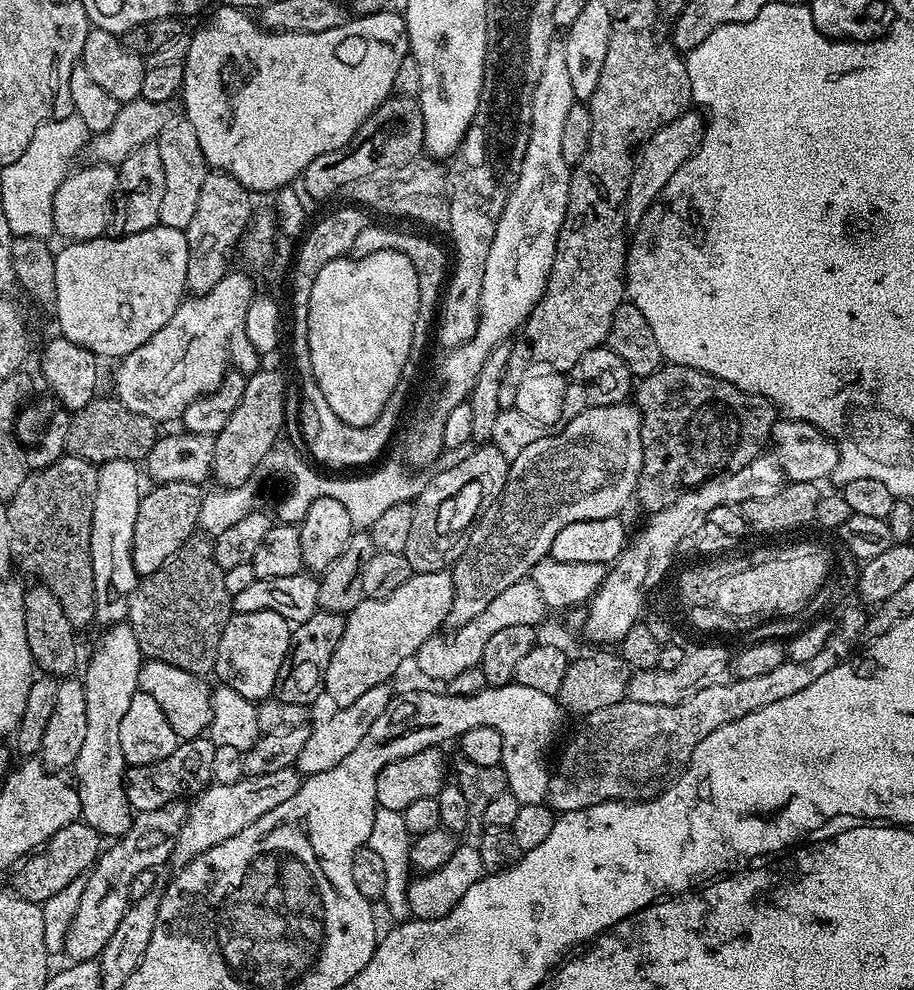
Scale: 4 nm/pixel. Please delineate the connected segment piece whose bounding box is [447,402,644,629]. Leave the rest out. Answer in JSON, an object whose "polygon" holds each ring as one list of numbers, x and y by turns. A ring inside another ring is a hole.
{"polygon":[[628,402,585,409,568,425,565,423,557,436,542,434,510,460,504,489,497,494,493,504,491,501,481,511,474,527,467,533,459,558,451,565,454,602,450,606,447,623,452,624,453,629,470,622,470,618,478,618,478,614,482,614,482,610,502,594,502,590,525,579,532,567,551,553,554,538,558,538,558,530,562,530,562,526,570,526,570,522,620,516,628,499,631,501,635,497,636,483,644,465,640,411]]}

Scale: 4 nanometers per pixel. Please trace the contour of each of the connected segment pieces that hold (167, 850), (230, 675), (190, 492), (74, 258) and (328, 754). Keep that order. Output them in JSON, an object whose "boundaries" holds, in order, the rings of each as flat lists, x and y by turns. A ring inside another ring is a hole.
{"boundaries":[[[184,802,167,804,164,808,158,810,139,813,124,835,113,839,109,843,112,845,109,848,107,845,101,851,100,859,97,860,96,865,91,868,83,881,83,884,85,883,84,889,80,892,80,901,76,904,76,913,73,914,72,921,68,924,68,933,64,936,64,952,69,956,67,958,69,961,96,960,99,957,130,905,132,900,130,882,134,882,135,876,142,874,142,870,159,869,160,864,165,863,167,865,171,861,172,851,178,842,178,834,182,834,182,822,186,822,187,813,188,804]],[[238,612,226,622,222,642,218,642,215,675,226,688,238,690,242,698,253,702,269,699,276,691,282,662,288,653,288,639,292,637,289,621,277,612]],[[170,482,169,484,157,484,149,487,140,497,138,506,138,519,134,521,134,546,132,557,134,558,134,570,137,577,143,578,154,574,197,531,198,506,202,506,204,492,201,485,190,482]],[[159,223,155,228,142,230,138,234,130,234,129,236,116,234,113,240,110,237,111,235,105,234,99,240,77,240,65,243,63,245,65,248,56,252,56,261,54,262,54,278,56,279,54,311,56,311,56,320,60,323,59,335,86,350,90,350,97,358,104,358,104,356,123,358,129,356,134,350,138,350,138,346,142,346,142,342,146,342,154,334,158,334,158,330,162,330,162,326,166,326,166,322,170,322,170,318,174,318,174,310,178,310,181,300,185,299,188,286,186,282,188,243,181,229,167,228,164,224]],[[388,682,373,686,370,690,366,690,366,694,350,702,350,706,336,708,333,716,326,717,316,729,313,727,309,731,306,746,302,746,302,754,298,754,295,767,305,777,310,777,314,774,322,774,322,770,330,770,330,766,338,766,338,762,342,762,346,754,353,752,358,742,362,742,362,738,366,738,370,726,374,726,374,722,382,718,386,706,390,706,390,702,394,699,392,686]]]}

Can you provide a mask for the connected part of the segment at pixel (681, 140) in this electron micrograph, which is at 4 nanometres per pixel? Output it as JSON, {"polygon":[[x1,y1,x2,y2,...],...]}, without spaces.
{"polygon":[[688,110,665,128,658,129,639,149,638,159,632,169,628,193,624,199,624,215,629,225,643,225,666,182,670,182,670,178,689,160,699,146,700,139,704,136,704,129,705,125,701,117,699,120,692,110]]}

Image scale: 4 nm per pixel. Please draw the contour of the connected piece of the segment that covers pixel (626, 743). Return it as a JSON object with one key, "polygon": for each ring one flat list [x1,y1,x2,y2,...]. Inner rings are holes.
{"polygon":[[863,607,860,608,850,609,841,618,840,624,838,620,830,638,824,643,822,650,818,650,818,654,810,658,810,662,795,664,785,658,782,666,777,666,766,674,758,674,758,678,736,678,727,684,706,686,681,704,651,704,626,698,614,706,606,706,606,710,594,710,589,716,583,717,581,724,584,725,573,734,572,741,565,746,564,753,560,756,560,761,557,764,555,761,547,803,557,813,562,813,589,808,607,800,643,802,660,795,665,785,683,772,698,742,702,742,706,734,714,734,718,726,726,726,726,722,734,722,754,710,762,710,762,706,770,706,770,702,782,702,782,698,790,698,790,694,798,694,798,690,806,690,806,686,810,686,810,682,818,682,818,678,822,678,826,670,849,659,854,652,852,643,858,638,861,639,864,626,868,623,869,613]]}

